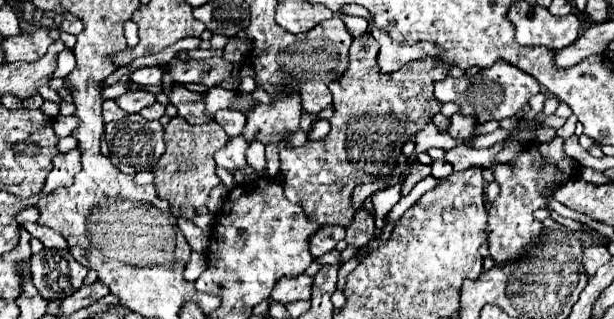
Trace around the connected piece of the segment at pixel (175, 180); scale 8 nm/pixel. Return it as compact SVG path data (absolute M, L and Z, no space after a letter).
M172 117L166 125L166 153L154 165L154 187L162 199L168 199L172 205L174 217L192 219L196 215L196 207L206 205L208 193L220 183L214 173L214 153L228 143L228 135L216 121L204 125L188 125L180 117Z

